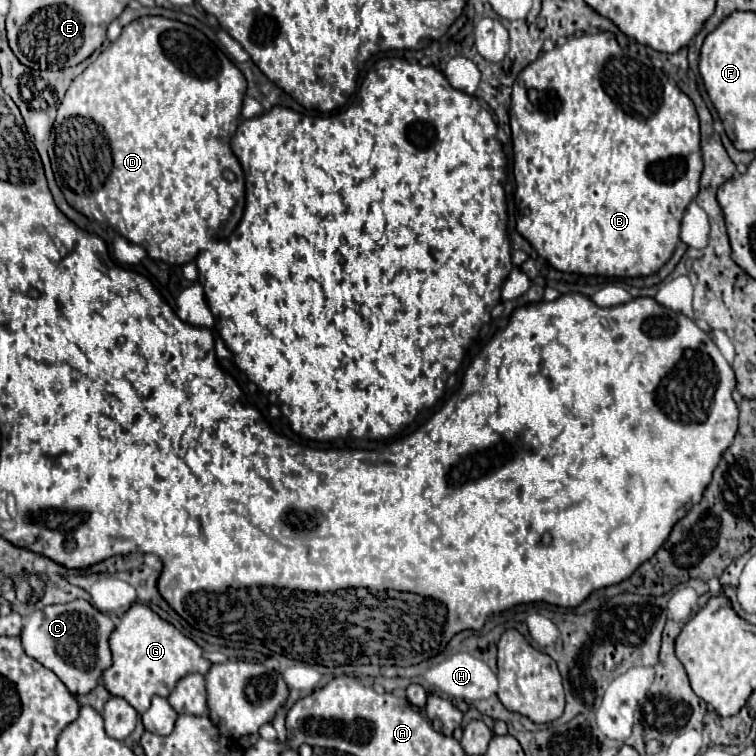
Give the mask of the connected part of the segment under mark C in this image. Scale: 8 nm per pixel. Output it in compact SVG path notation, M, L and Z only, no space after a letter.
M74 600L68 604L52 604L36 610L22 628L24 652L50 668L72 694L92 692L104 670L112 664L108 638L114 632L116 622L112 616L96 610L88 600Z

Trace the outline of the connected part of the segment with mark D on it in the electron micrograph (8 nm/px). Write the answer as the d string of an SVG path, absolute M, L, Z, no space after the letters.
M144 16L126 24L122 28L120 38L112 42L104 52L100 52L100 56L80 76L72 80L62 104L58 106L58 116L54 122L54 132L58 140L50 160L56 182L64 192L68 204L91 220L110 224L126 240L144 246L148 256L154 260L162 260L168 264L188 264L196 260L196 256L202 250L206 250L210 240L228 238L244 214L244 172L238 158L230 150L230 138L240 122L244 92L246 92L246 80L242 72L230 62L230 58L222 52L218 44L208 40L194 26L162 16Z

